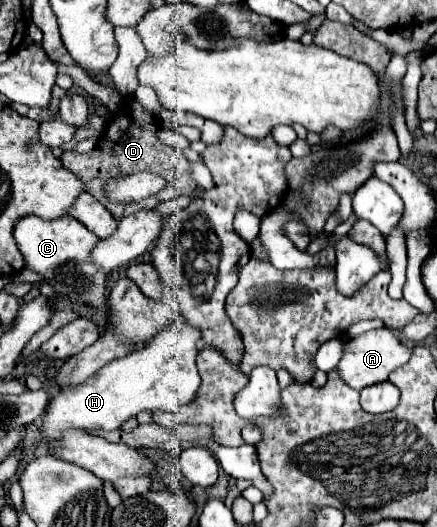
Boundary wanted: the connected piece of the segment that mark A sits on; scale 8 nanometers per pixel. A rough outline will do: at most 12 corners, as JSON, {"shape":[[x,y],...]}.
{"shape":[[395,330],[353,338],[335,370],[351,388],[385,382],[413,346]]}

